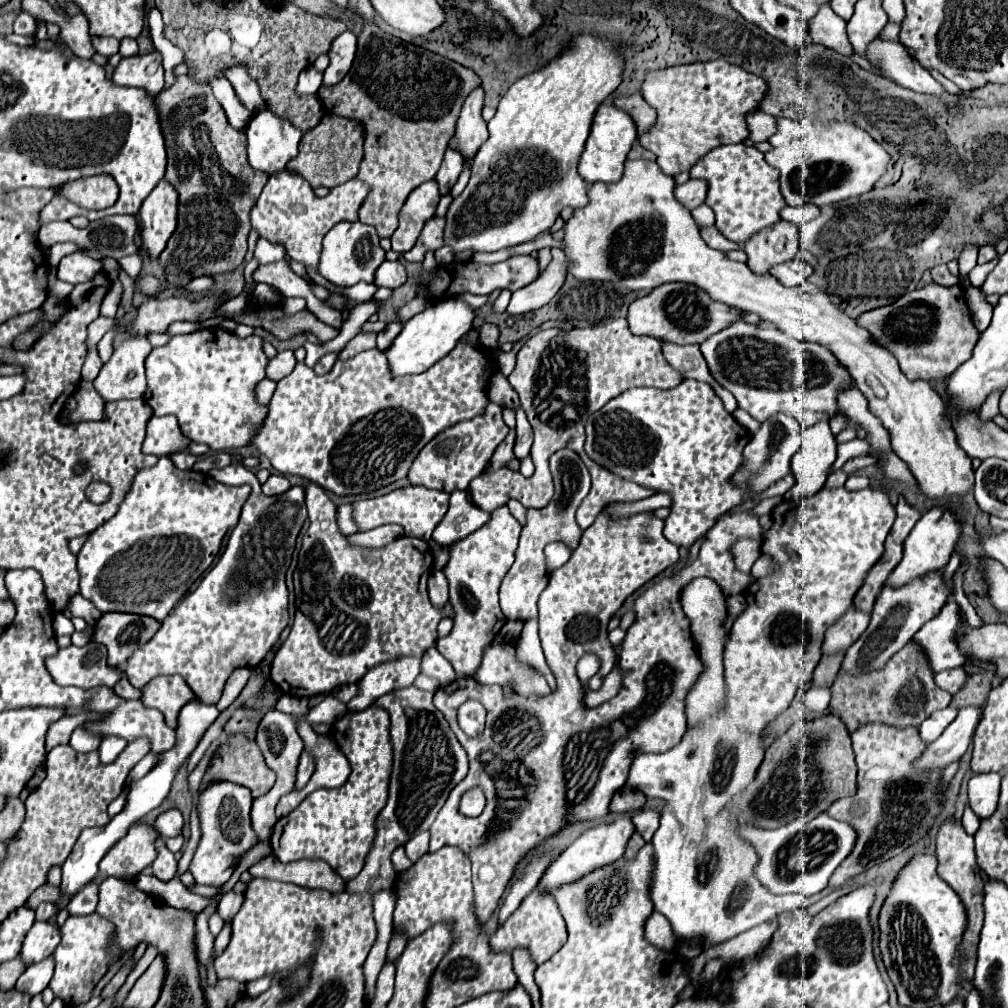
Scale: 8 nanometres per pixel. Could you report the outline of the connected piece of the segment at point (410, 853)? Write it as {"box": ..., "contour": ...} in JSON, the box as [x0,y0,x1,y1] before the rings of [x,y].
{"box":[404,832,428,862],"contour":[[[422,832],[422,834],[416,834],[412,840],[408,840],[408,844],[404,846],[406,850],[406,856],[416,862],[420,856],[424,856],[428,852],[428,832]]]}

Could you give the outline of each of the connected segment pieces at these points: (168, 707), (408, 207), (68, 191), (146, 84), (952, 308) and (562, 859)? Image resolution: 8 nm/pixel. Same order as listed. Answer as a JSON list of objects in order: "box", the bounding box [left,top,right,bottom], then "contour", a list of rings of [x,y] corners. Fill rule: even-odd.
[{"box":[142,676,194,728],"contour":[[[158,676],[142,690],[144,706],[160,710],[170,728],[176,728],[180,708],[184,708],[194,698],[182,676]]]},{"box":[390,180,440,254],"contour":[[[434,180],[410,192],[400,210],[400,226],[390,238],[392,250],[403,254],[415,245],[424,224],[434,216],[438,200],[440,194]]]},{"box":[60,176,118,210],"contour":[[[92,176],[84,180],[68,182],[60,190],[68,200],[90,210],[110,208],[118,198],[118,184],[110,176]]]},{"box":[112,52,164,94],"contour":[[[150,52],[144,56],[122,58],[120,66],[114,70],[112,80],[120,86],[146,88],[150,94],[156,94],[164,86],[164,68],[160,52]]]},{"box":[856,284,980,380],"contour":[[[928,284],[900,296],[890,306],[864,312],[856,322],[866,328],[880,346],[894,354],[908,380],[946,380],[972,356],[980,336],[972,322],[964,290],[958,284],[952,288]]]},{"box":[538,816,636,892],"contour":[[[620,816],[616,818],[614,822],[610,824],[600,824],[600,826],[594,826],[590,830],[586,830],[574,844],[570,844],[560,856],[558,860],[546,870],[544,878],[540,880],[538,888],[542,892],[550,892],[552,888],[556,888],[556,884],[568,884],[572,880],[578,880],[580,876],[586,876],[588,872],[592,872],[592,868],[600,868],[604,864],[612,864],[616,862],[624,850],[626,850],[626,844],[630,840],[630,836],[636,832],[632,820],[628,816]]]}]

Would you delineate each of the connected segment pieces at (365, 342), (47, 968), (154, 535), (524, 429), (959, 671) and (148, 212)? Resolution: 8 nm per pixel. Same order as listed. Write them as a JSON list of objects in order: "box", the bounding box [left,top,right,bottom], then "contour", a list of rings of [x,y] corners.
[{"box":[340,332,378,360],"contour":[[[362,332],[362,334],[358,334],[358,336],[352,338],[352,340],[346,344],[346,348],[340,352],[340,358],[342,358],[342,360],[348,360],[348,358],[356,356],[358,352],[376,348],[376,336],[378,336],[378,332]]]},{"box":[16,956,54,996],"contour":[[[48,956],[42,962],[36,962],[26,968],[26,972],[16,982],[16,990],[28,992],[32,996],[40,994],[48,986],[48,982],[52,980],[52,972],[54,972],[54,958]]]},{"box":[78,456,250,622],"contour":[[[162,456],[156,466],[136,474],[136,480],[120,504],[118,514],[92,532],[82,546],[78,554],[80,594],[100,612],[132,612],[162,622],[176,602],[186,596],[190,588],[208,572],[220,550],[222,538],[238,522],[250,490],[250,484],[226,486],[202,472],[182,472],[170,458]]]},{"box":[514,410,532,460],"contour":[[[522,410],[516,412],[516,444],[514,444],[514,456],[518,460],[526,458],[530,454],[532,446],[532,426]]]},{"box":[936,668,966,696],"contour":[[[952,668],[952,670],[944,670],[936,674],[936,684],[942,690],[950,690],[950,694],[954,696],[956,692],[960,692],[966,686],[966,672],[964,668]]]},{"box":[138,180,178,258],"contour":[[[160,180],[150,192],[138,212],[138,220],[144,240],[142,250],[148,252],[150,258],[158,258],[178,222],[178,192],[168,180]]]}]

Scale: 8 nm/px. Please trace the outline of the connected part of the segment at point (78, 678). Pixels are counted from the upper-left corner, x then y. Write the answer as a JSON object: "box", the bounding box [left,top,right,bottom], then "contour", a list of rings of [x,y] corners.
{"box":[46,642,124,690],"contour":[[[90,642],[82,648],[60,648],[54,656],[46,658],[46,670],[60,686],[76,686],[90,690],[96,686],[114,688],[124,674],[120,668],[108,668],[104,646]]]}

